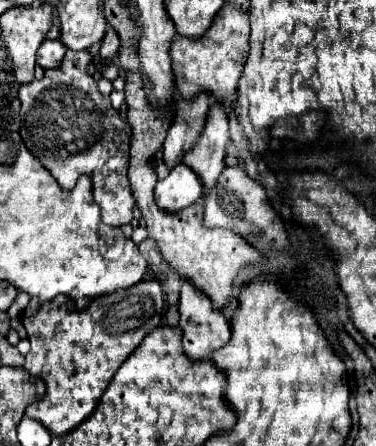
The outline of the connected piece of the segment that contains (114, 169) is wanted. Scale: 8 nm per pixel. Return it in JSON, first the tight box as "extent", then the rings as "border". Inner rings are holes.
{"extent":[18,50,134,226],"border":[[[68,50],[60,68],[46,70],[42,80],[32,80],[32,82],[20,86],[20,96],[18,96],[22,102],[20,136],[26,144],[26,148],[44,164],[44,168],[58,180],[58,184],[62,184],[62,188],[66,188],[66,190],[74,188],[76,180],[82,174],[88,174],[94,184],[94,200],[102,210],[102,222],[110,224],[110,226],[122,226],[132,220],[132,208],[134,208],[132,188],[130,188],[130,182],[126,176],[128,164],[130,164],[128,124],[120,118],[118,110],[112,108],[110,98],[100,94],[94,76],[88,74],[90,62],[92,62],[90,50],[84,50],[84,52]],[[110,144],[116,146],[114,154],[110,152]]]}

